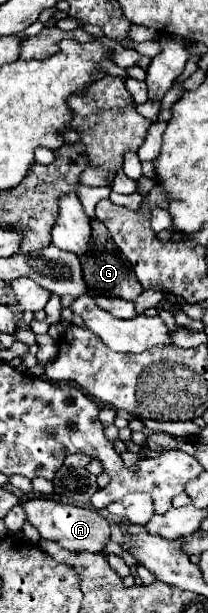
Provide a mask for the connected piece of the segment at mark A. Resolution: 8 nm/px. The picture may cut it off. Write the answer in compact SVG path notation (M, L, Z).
M31 497L23 503L23 509L27 513L27 519L31 521L31 525L39 531L43 539L51 539L69 551L101 553L103 547L109 543L107 519L91 509L77 507L77 505L65 505L65 503L47 499L47 497Z

